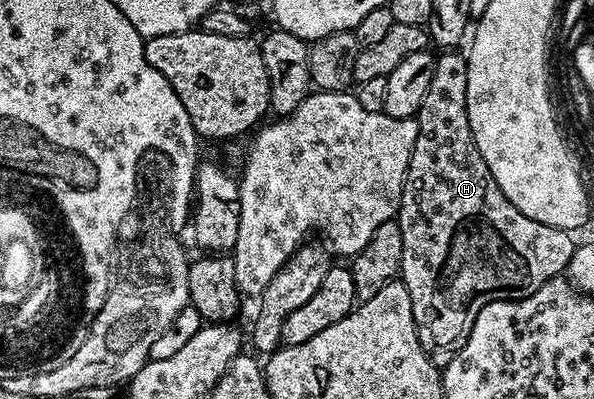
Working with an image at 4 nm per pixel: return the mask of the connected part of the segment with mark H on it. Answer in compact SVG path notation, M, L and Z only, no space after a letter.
M450 48L436 57L436 72L428 96L424 96L424 104L420 104L416 115L418 139L412 148L396 215L404 236L400 281L408 288L408 296L412 296L412 312L424 352L439 368L450 363L452 356L464 348L484 304L532 296L536 288L559 277L569 267L576 245L571 231L552 228L540 224L540 220L532 220L532 216L524 216L524 212L500 192L500 184L496 184L484 156L480 156L480 148L476 148L468 124L468 64L466 54L458 52Z

